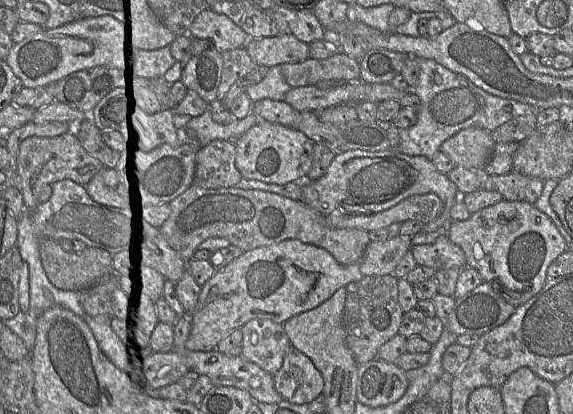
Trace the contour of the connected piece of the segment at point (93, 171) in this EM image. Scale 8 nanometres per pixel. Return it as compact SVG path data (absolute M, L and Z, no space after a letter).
M74 131L53 138L29 137L21 142L16 173L20 177L20 193L25 211L29 214L36 209L39 194L45 186L53 186L58 181L70 180L85 186L100 171L99 163L81 147Z

